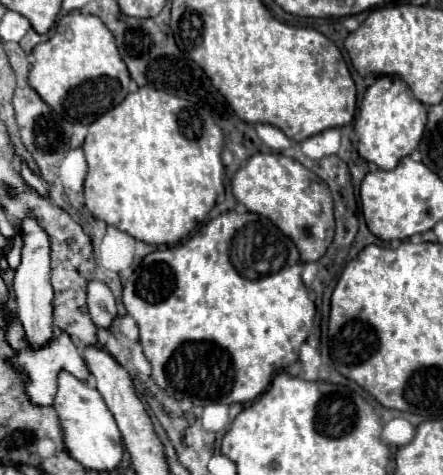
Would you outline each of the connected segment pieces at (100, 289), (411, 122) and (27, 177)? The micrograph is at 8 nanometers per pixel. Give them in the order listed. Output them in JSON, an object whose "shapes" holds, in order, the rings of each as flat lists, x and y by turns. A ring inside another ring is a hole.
{"shapes":[[[90,282,88,284,88,310,90,318,98,328,110,330,112,322,116,320,116,302,106,284]],[[378,76,366,90,354,120,354,132,358,136,358,154,376,164,382,170,396,168,398,160,412,154,418,148,426,126,426,106,414,98,408,84,398,76]],[[23,162,21,164,20,174,23,178,23,180,26,182,26,184,28,184,28,186,32,186,32,188,34,188,34,190,36,190,36,192,38,192,38,194,40,194,41,196,49,196,48,192,42,185,42,181,41,181,40,177,38,177,28,167,28,165,25,162]]]}

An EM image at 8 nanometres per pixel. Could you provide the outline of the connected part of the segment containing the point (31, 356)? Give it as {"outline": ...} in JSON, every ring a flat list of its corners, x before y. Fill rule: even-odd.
{"outline":[[12,320,12,322,10,322,10,328,8,328,8,332,6,332,6,338,8,338,10,346,16,350,16,356,12,358,12,364,14,364,16,368,20,368,22,372,28,374,26,392,28,392,32,404,48,406,48,404,54,402,56,386,58,386,58,384,56,384,56,376,58,376,60,370,68,370,70,374,74,374,74,376,80,378,80,380,86,380,86,378,88,378,86,362,82,360,80,352,76,350,74,342,70,340,70,336,68,336,66,332,60,332,58,336,54,336,44,348,34,350,34,348,30,348,28,342,24,340,24,330,22,330,22,326,20,326,16,320]]}

